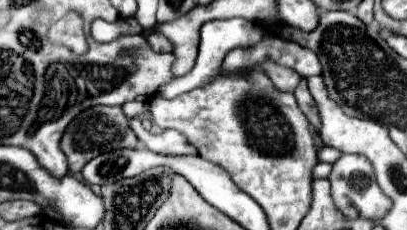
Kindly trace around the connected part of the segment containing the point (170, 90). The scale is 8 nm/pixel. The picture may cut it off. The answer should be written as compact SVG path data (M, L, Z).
M223 19L223 21L209 21L201 27L201 53L197 57L197 63L195 67L183 75L183 77L177 77L173 79L171 83L167 83L165 87L159 89L159 97L177 97L181 93L187 93L191 89L201 89L205 85L209 85L217 75L219 75L219 69L221 69L221 61L225 59L225 55L231 51L231 49L237 49L237 47L253 47L261 41L261 29L257 23L251 23L247 19Z

